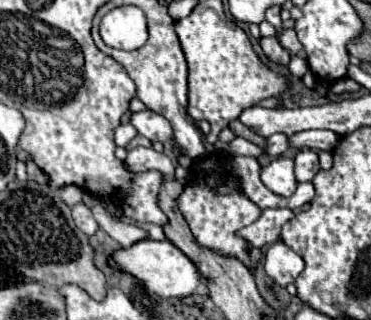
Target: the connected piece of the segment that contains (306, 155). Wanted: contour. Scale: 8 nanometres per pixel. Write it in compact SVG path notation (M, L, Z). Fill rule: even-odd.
M303 149L295 157L295 177L299 181L311 181L319 171L319 159L313 149Z

